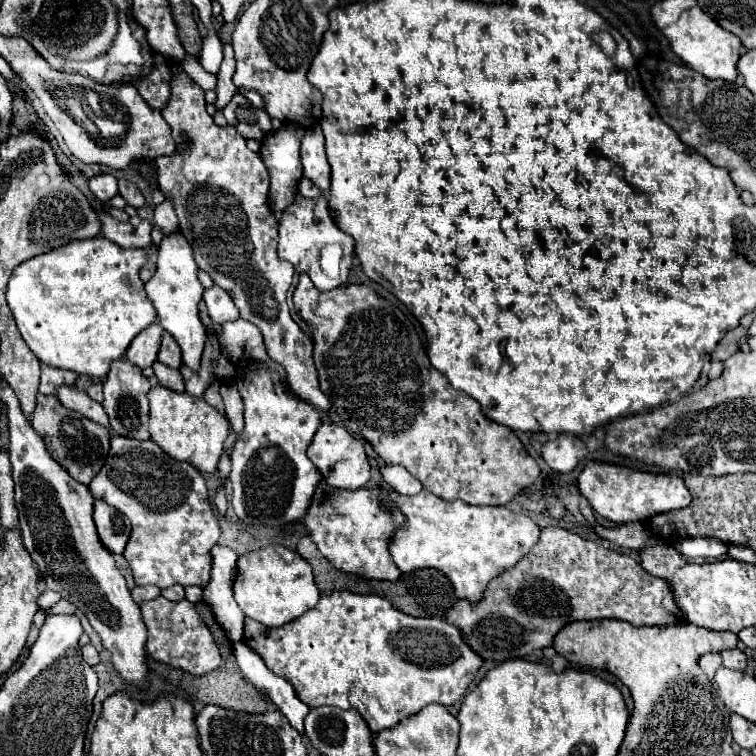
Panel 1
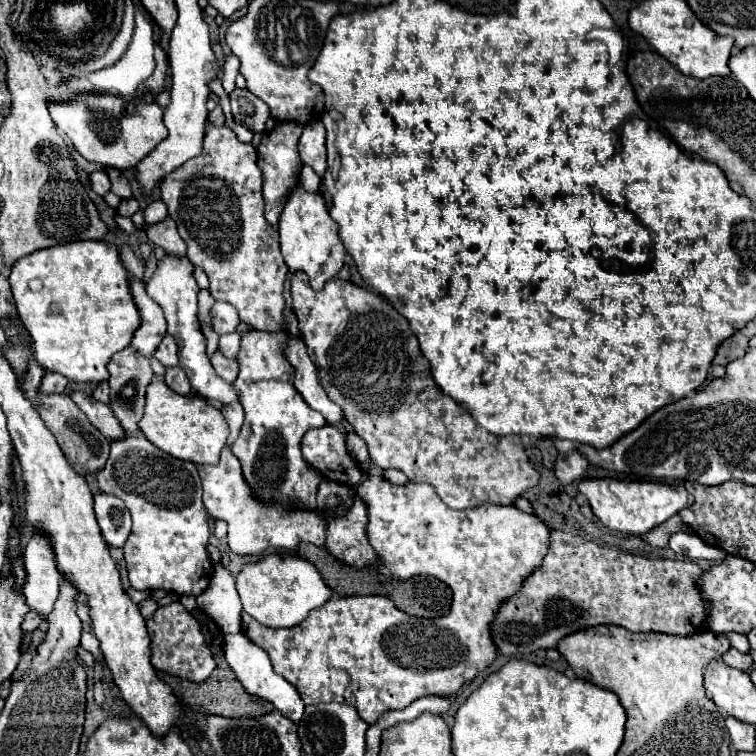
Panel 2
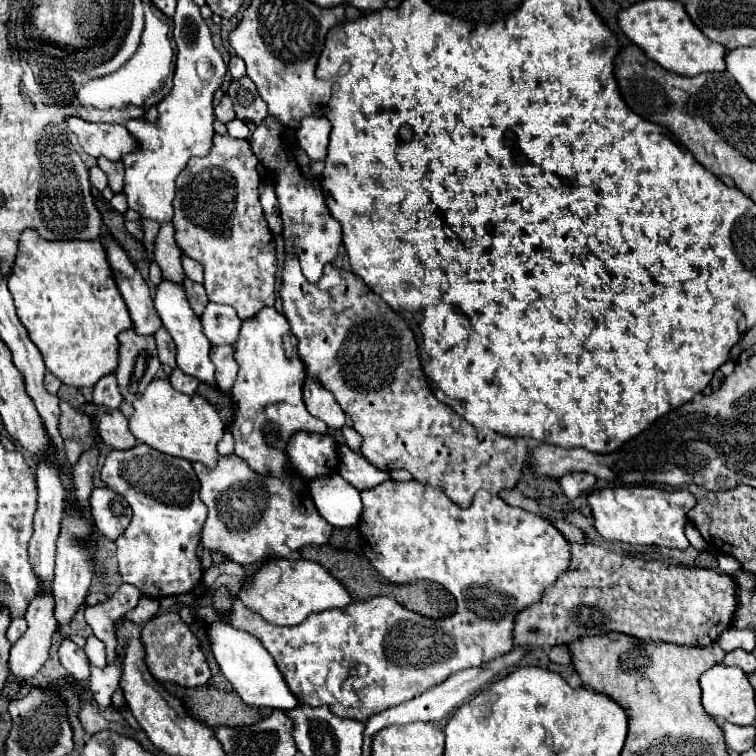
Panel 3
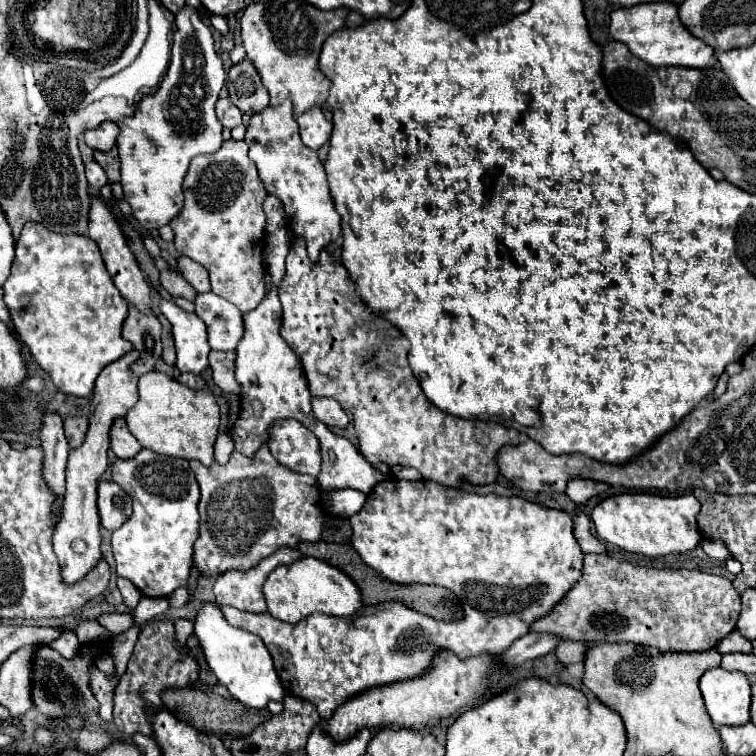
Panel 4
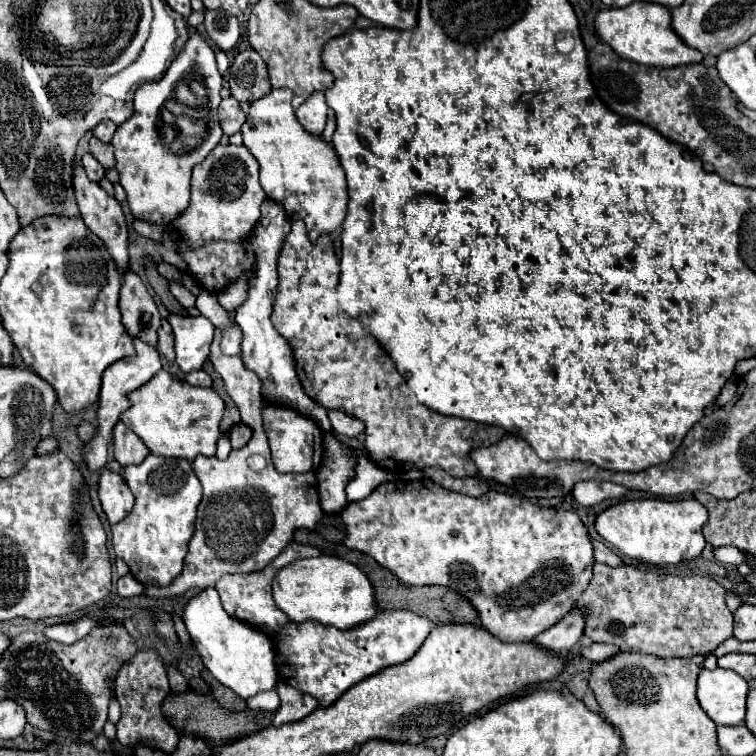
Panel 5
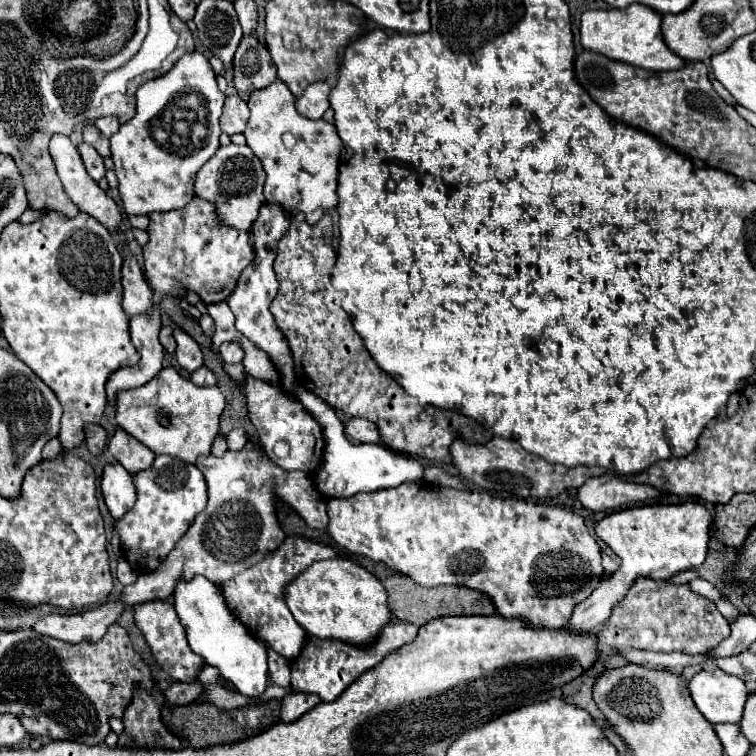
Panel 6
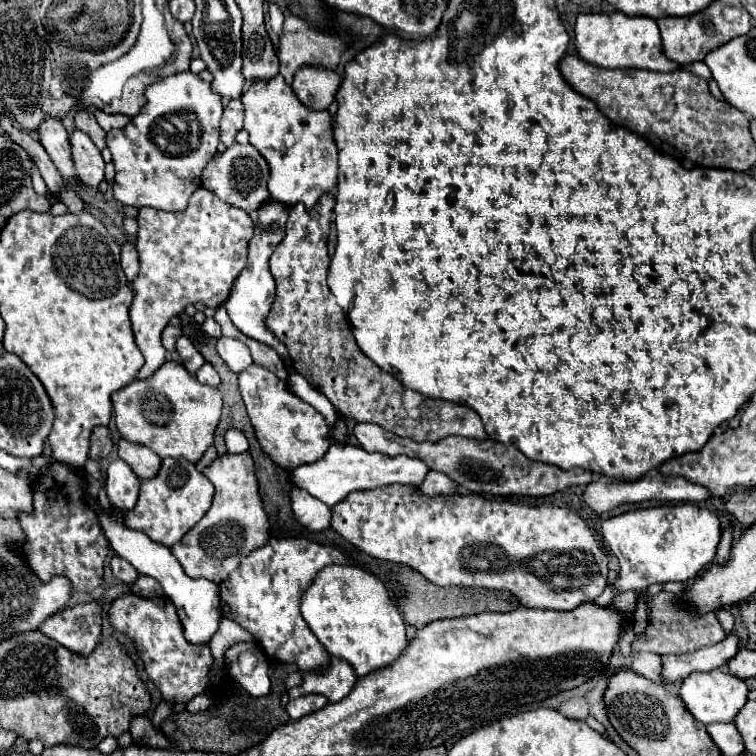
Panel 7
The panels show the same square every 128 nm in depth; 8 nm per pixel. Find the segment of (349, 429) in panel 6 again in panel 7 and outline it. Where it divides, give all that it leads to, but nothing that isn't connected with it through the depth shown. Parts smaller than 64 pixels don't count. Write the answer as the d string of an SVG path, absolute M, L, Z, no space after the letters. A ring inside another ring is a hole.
M358 422L354 426L354 436L360 446L368 452L384 452L388 456L398 456L400 452L418 460L424 460L430 470L444 472L462 488L474 494L490 494L490 496L548 496L558 490L570 486L586 486L592 482L594 474L584 468L562 470L558 466L550 466L544 462L534 462L526 458L514 444L502 444L496 440L472 440L464 436L448 436L436 444L432 442L412 442L404 440L384 428L368 422Z

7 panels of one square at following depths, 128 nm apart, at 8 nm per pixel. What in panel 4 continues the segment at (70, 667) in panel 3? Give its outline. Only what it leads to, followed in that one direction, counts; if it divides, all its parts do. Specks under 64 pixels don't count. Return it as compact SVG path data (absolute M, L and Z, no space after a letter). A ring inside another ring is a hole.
M64 632L64 634L62 634L58 640L54 640L50 646L52 646L56 652L60 652L64 658L70 658L70 660L72 660L72 656L76 656L76 652L78 652L80 642L78 642L78 638L76 638L74 632Z

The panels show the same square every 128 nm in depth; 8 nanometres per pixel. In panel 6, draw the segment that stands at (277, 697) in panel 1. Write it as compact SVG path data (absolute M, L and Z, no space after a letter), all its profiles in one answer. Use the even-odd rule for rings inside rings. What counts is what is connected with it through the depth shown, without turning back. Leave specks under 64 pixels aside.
M196 576L190 582L178 582L174 590L174 608L186 628L188 644L194 654L202 656L208 666L218 668L220 676L236 686L236 690L248 698L258 698L268 684L268 652L260 638L254 638L250 630L226 608L222 590L204 576Z

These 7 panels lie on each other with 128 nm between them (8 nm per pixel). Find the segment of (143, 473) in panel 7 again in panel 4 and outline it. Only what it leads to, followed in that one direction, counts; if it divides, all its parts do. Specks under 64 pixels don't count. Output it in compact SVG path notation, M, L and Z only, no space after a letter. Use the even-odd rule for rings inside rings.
M116 418L110 428L110 448L118 458L134 458L142 450L140 442L130 434L126 420Z

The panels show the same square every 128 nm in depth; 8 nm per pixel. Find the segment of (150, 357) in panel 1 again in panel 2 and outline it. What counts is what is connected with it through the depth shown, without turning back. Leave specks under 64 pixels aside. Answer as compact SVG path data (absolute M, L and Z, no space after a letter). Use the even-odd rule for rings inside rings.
M136 278L130 280L130 288L132 288L132 296L134 302L140 310L142 316L142 324L134 334L132 340L132 348L140 354L140 356L152 356L160 344L160 340L166 334L166 324L164 324L164 316L160 312L160 306L144 292L144 284Z

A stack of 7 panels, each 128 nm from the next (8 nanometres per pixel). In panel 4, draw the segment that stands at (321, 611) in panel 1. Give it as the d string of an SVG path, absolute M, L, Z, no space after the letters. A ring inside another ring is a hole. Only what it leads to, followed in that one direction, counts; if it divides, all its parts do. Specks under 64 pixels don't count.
M384 480L368 494L364 508L350 518L350 524L354 530L352 546L370 568L396 584L420 582L449 588L460 600L464 618L448 623L414 612L404 604L384 602L364 606L362 612L348 618L312 614L298 624L286 624L268 612L252 614L232 606L220 606L230 626L262 638L274 658L276 672L286 692L316 704L322 720L330 720L340 704L364 690L422 676L432 668L432 660L440 650L450 650L460 660L480 654L502 654L514 640L528 632L536 618L546 616L582 574L582 550L572 534L572 518L562 510L546 510L518 496L482 496L426 480Z

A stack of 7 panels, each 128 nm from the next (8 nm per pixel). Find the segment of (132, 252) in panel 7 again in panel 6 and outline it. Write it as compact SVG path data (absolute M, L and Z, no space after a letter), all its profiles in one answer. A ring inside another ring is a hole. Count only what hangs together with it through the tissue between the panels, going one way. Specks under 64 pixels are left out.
M134 258L124 260L122 286L122 310L128 314L128 318L152 310L152 290Z

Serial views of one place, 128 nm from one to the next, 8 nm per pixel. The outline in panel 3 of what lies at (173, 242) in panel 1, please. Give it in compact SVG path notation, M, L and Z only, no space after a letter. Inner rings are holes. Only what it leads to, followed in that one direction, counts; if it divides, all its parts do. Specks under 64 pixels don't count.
M164 280L158 284L156 288L156 296L154 296L154 304L156 304L156 310L162 318L162 324L164 328L168 330L168 334L172 336L172 340L176 342L176 362L178 362L178 368L188 374L188 376L194 376L196 380L200 382L206 382L208 386L216 386L216 380L214 380L214 364L210 362L208 358L208 352L210 352L210 342L208 338L204 336L202 332L202 324L198 320L198 316L194 314L194 310L190 308L190 302L186 298L186 290L182 284L176 284L176 282L170 282L170 280Z

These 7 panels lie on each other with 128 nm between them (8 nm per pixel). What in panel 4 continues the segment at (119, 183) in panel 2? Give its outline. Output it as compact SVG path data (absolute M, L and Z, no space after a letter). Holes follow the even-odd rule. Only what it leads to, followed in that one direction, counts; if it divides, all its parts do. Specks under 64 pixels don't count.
M112 148L110 152L94 152L94 160L104 168L110 182L120 180L120 160L116 148Z

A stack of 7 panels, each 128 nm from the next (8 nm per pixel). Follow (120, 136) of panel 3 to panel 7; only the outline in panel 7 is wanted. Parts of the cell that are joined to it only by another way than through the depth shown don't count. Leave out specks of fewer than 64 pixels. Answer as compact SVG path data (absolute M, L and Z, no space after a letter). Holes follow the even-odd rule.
M96 110L94 116L96 116L98 124L100 124L106 132L110 132L110 130L114 130L114 128L124 128L124 126L130 122L128 116L120 116L120 114L104 114L102 110Z

